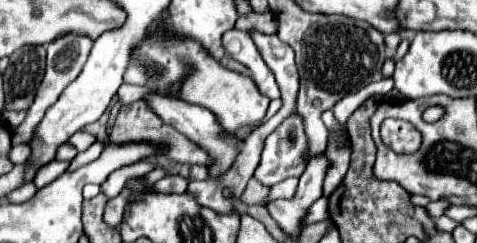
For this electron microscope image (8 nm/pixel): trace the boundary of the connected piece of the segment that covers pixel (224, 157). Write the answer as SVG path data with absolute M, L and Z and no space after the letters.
M155 93L145 95L143 101L147 103L147 107L157 117L161 117L163 123L171 125L173 129L183 133L187 139L191 139L197 145L201 145L207 153L211 153L211 157L215 157L215 165L211 165L211 169L209 169L211 177L217 177L219 173L223 173L223 171L227 171L231 167L231 161L235 161L235 155L239 153L239 149L231 149L231 145L227 145L227 141L219 141L219 133L225 133L225 131L219 129L219 125L215 125L215 115L213 113L207 113L207 109L199 109L197 105L187 105L185 101L179 101L179 99L159 97Z

